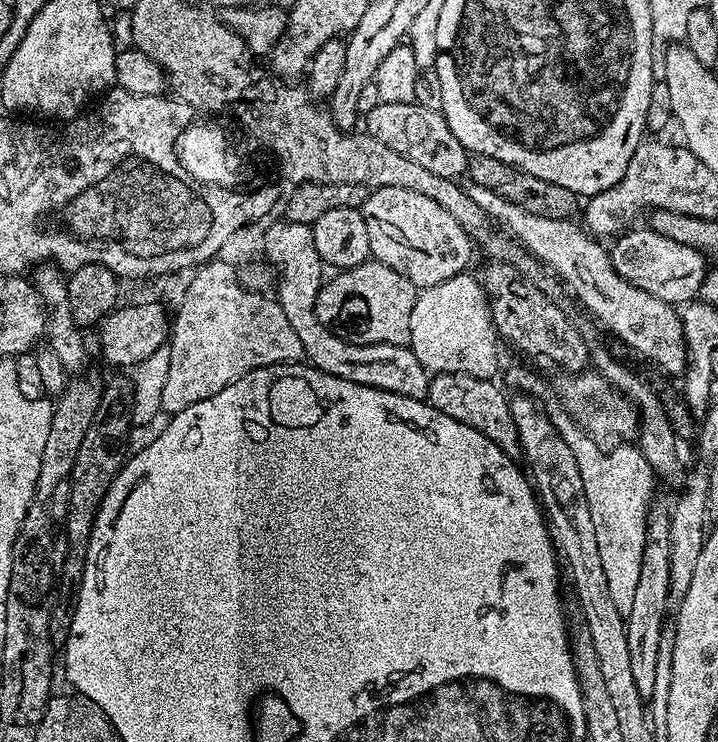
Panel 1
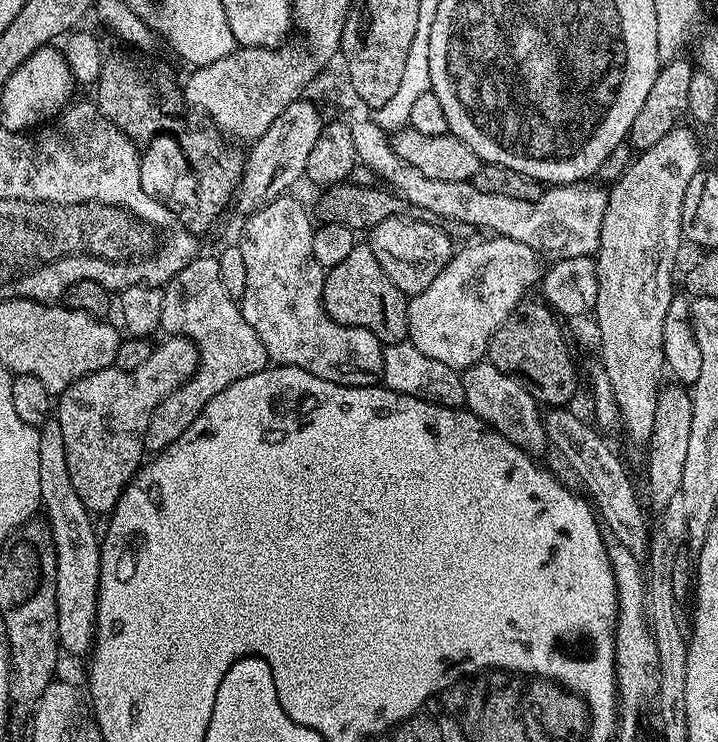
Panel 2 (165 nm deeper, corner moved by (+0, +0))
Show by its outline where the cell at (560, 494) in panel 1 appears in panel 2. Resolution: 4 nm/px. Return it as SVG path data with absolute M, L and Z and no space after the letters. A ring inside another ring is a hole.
M481 362L463 369L462 375L467 411L473 412L479 420L485 420L493 430L525 452L540 454L543 448L549 447L541 405L529 394L521 380L498 370L498 366L491 362Z

